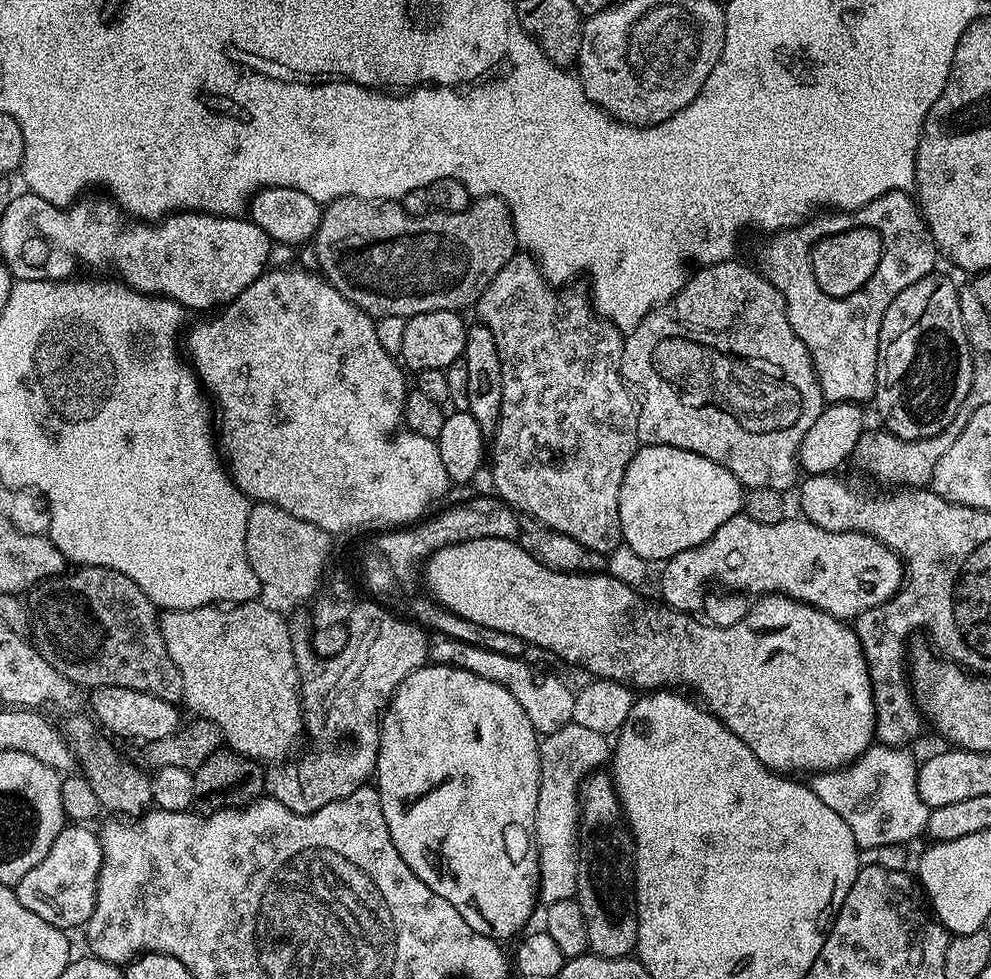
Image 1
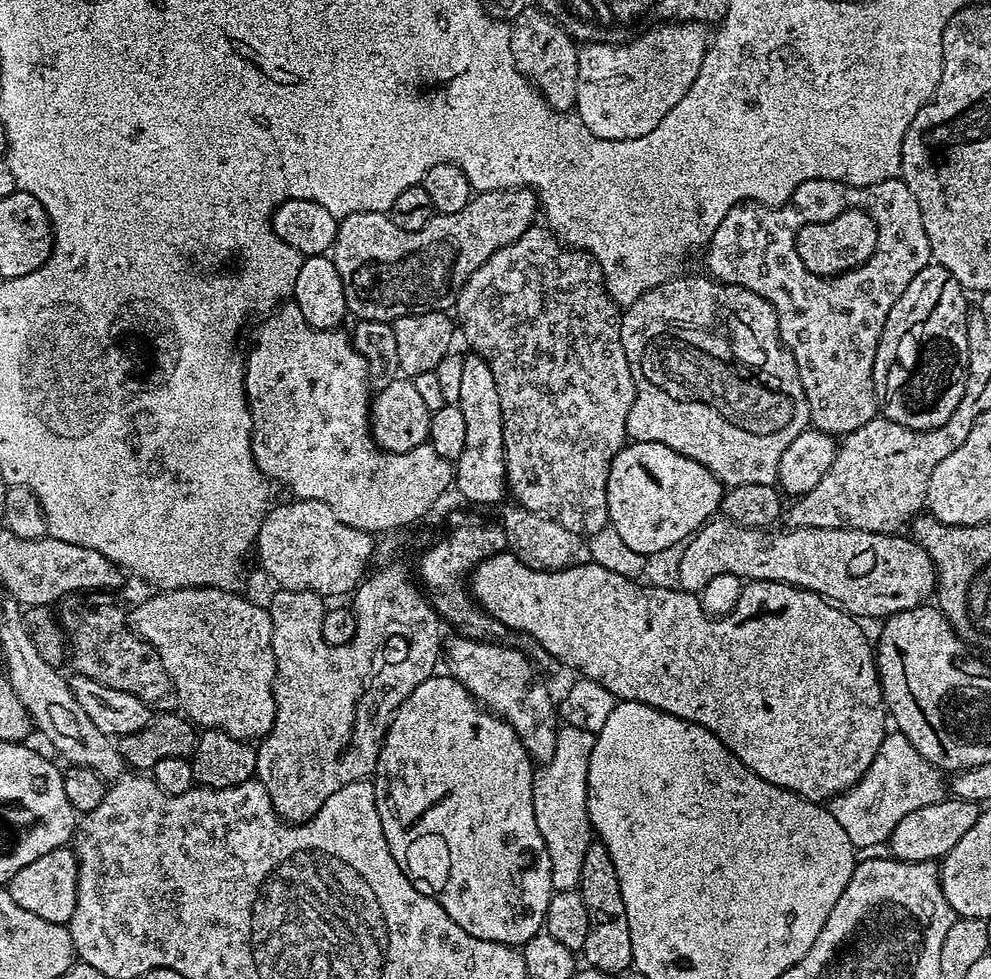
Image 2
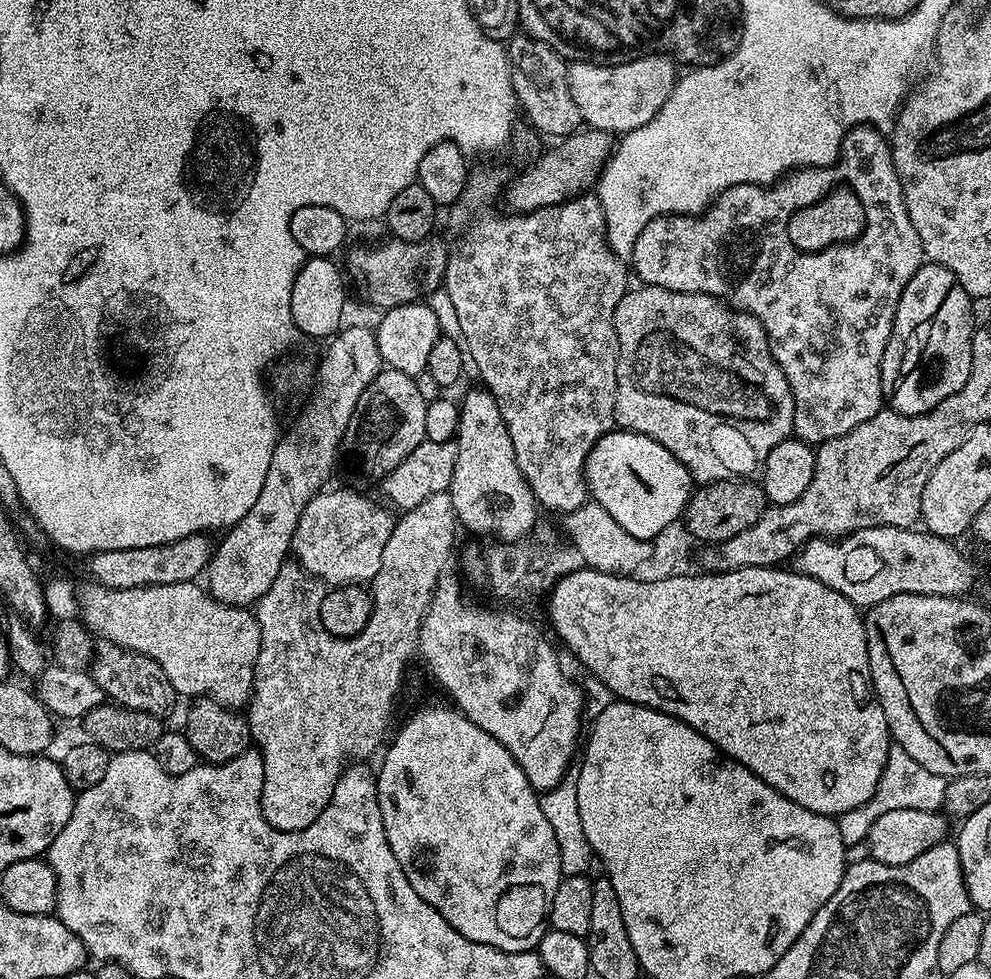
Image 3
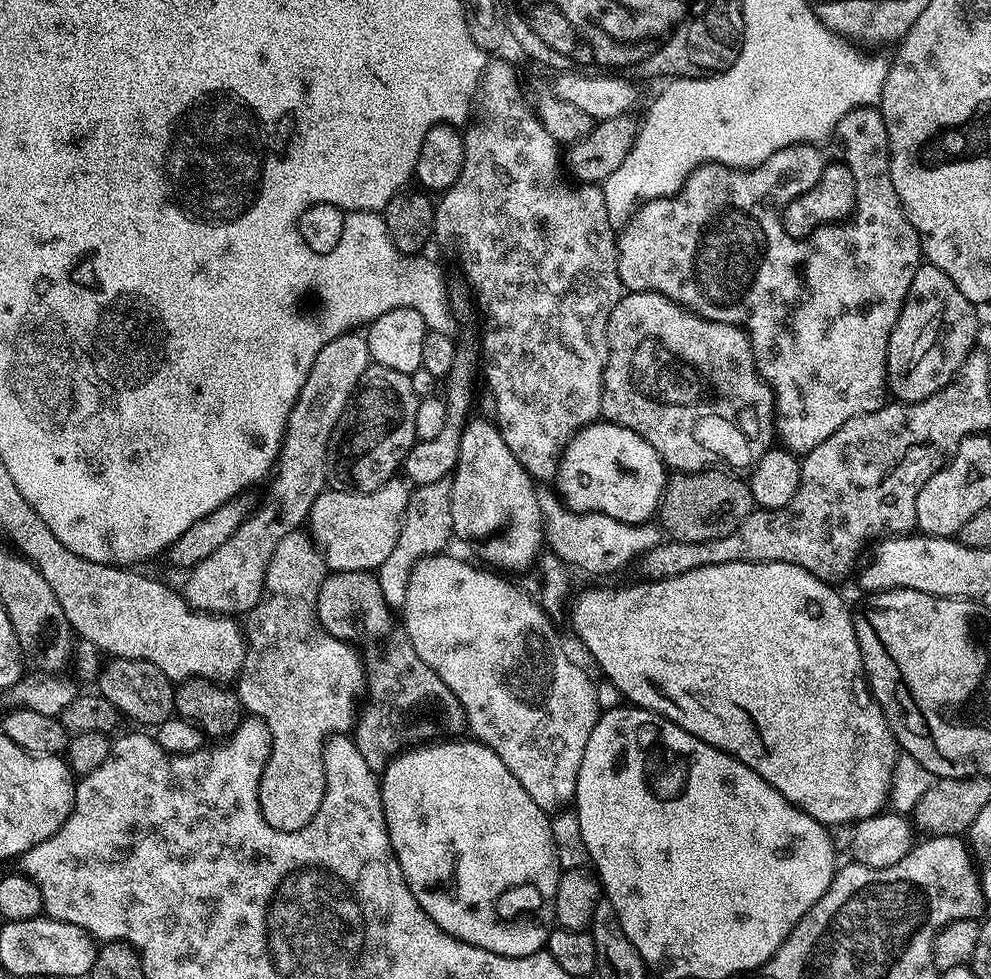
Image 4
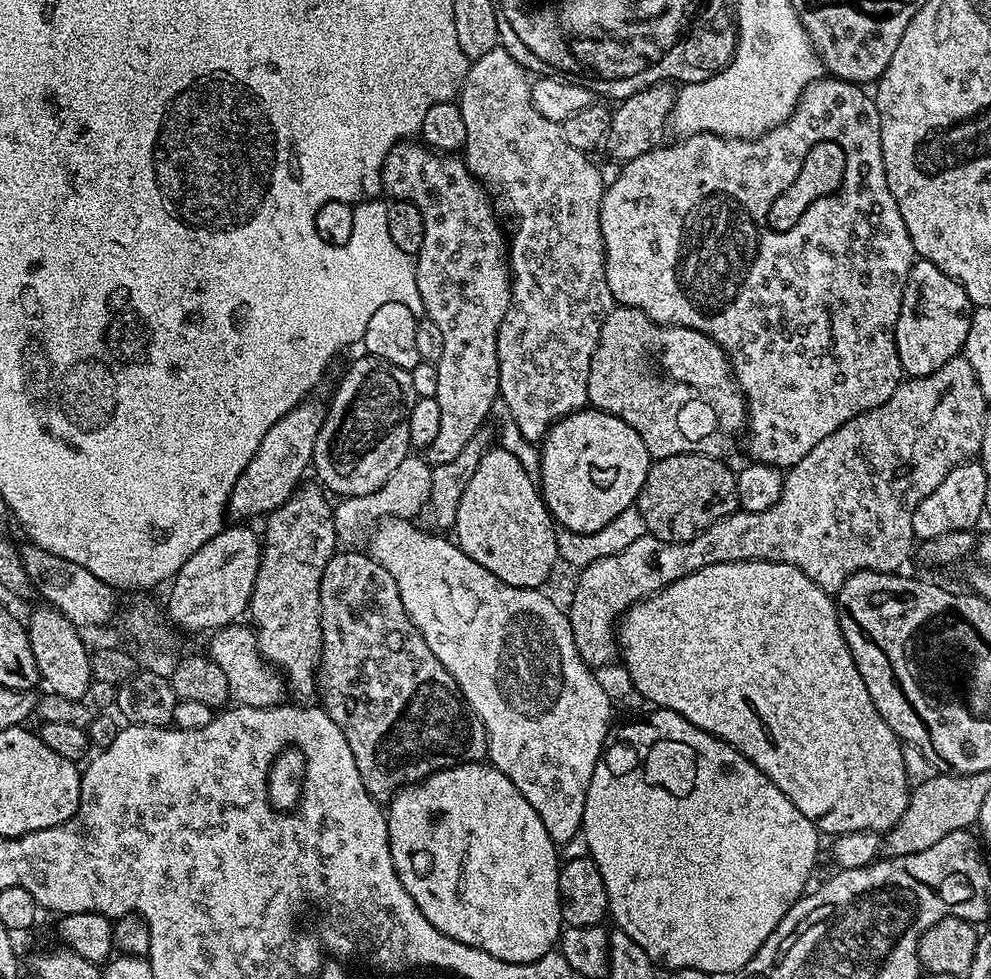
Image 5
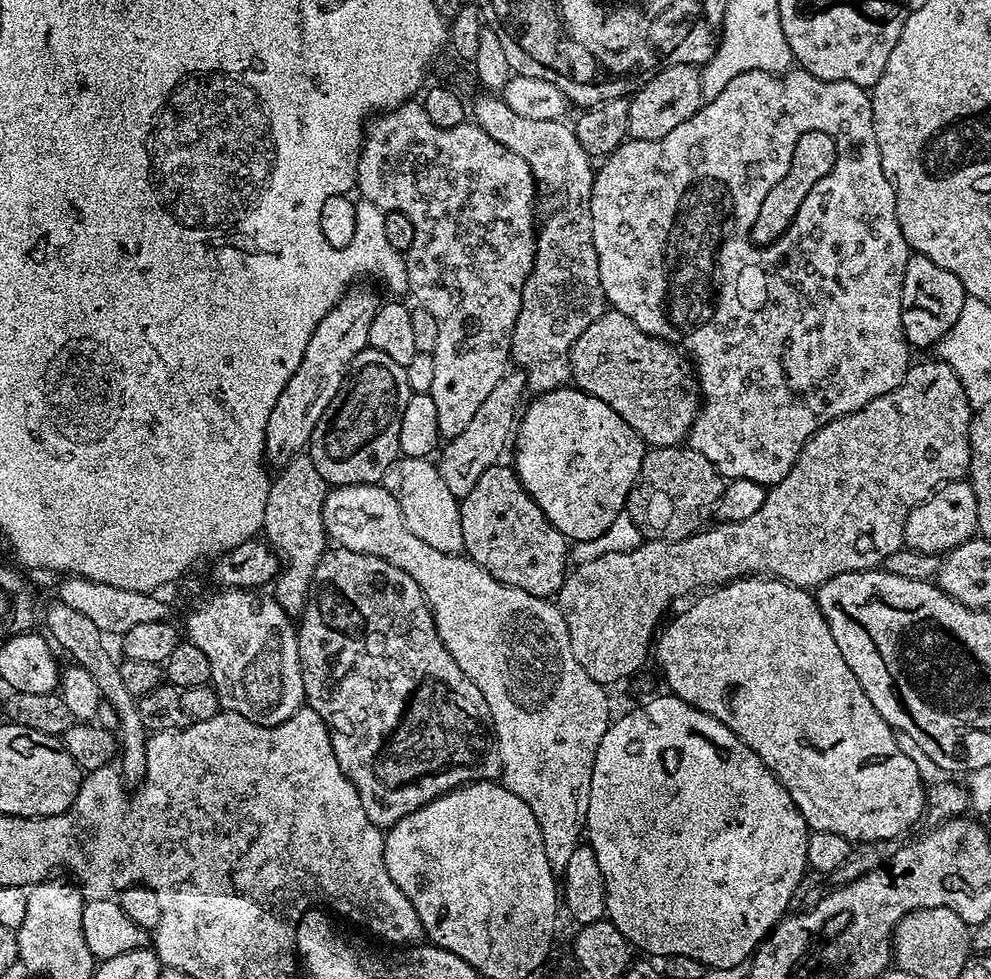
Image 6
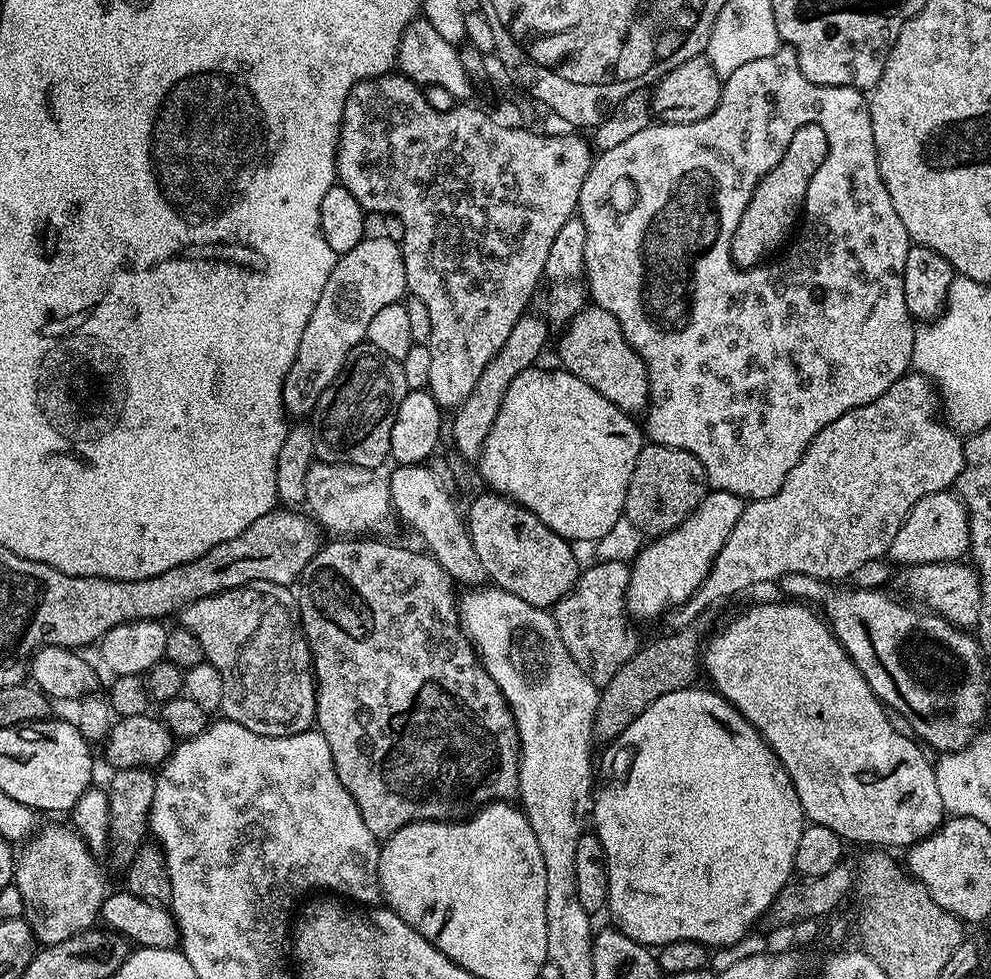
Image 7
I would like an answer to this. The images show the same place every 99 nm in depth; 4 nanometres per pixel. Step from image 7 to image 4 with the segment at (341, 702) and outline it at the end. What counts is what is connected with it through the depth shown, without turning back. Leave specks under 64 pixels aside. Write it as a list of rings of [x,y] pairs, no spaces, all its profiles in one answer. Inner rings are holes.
[[[333,572],[327,573],[328,577],[320,584],[320,589],[314,592],[316,606],[314,609],[315,619],[321,628],[324,628],[335,640],[342,640],[345,644],[359,646],[368,644],[371,640],[380,640],[392,628],[392,612],[384,601],[385,589],[375,580],[372,572]],[[407,642],[396,644],[385,656],[380,656],[377,660],[372,660],[366,664],[366,696],[368,692],[368,705],[359,709],[354,720],[354,739],[358,746],[358,754],[366,758],[366,766],[374,773],[383,773],[389,762],[397,756],[415,749],[421,742],[428,742],[435,732],[464,732],[466,721],[464,718],[464,708],[458,702],[456,695],[418,658],[418,654],[413,650],[412,645]]]

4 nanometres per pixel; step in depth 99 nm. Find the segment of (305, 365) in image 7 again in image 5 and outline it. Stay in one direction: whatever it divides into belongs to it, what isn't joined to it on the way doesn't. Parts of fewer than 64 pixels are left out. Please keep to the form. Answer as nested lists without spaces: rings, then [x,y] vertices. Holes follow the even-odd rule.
[[[305,398],[298,406],[294,406],[282,419],[258,442],[258,450],[254,450],[254,458],[246,462],[246,470],[238,474],[238,482],[234,482],[232,493],[226,505],[226,512],[233,521],[248,522],[251,516],[267,517],[286,503],[293,492],[301,487],[304,471],[312,468],[314,442],[318,442],[318,430],[324,421],[325,401]]]

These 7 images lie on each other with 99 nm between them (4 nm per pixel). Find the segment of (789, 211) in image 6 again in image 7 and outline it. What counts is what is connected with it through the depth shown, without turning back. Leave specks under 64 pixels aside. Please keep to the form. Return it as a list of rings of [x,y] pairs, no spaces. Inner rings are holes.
[[[817,124],[798,126],[794,130],[794,138],[790,146],[786,146],[786,154],[774,166],[774,170],[763,173],[746,206],[742,210],[742,218],[738,222],[738,230],[734,230],[734,238],[730,242],[730,254],[737,268],[754,268],[769,259],[768,256],[788,236],[792,227],[797,227],[802,216],[806,190],[810,190],[810,182],[814,174],[818,174],[818,166],[826,162],[828,139],[826,130]]]

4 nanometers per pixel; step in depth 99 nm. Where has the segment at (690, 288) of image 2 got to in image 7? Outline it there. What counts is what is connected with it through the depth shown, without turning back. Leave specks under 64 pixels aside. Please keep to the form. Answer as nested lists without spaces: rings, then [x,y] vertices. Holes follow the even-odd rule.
[[[585,306],[571,321],[560,336],[560,360],[563,371],[582,378],[602,398],[614,402],[629,414],[643,413],[648,407],[648,371],[642,358],[626,342],[618,318],[610,310]]]

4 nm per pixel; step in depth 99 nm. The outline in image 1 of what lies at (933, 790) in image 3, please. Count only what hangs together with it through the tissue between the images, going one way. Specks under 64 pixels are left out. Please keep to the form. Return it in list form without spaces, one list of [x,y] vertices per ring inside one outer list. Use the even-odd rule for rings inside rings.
[[[879,742],[849,764],[835,772],[817,772],[811,777],[810,787],[854,834],[861,849],[891,844],[907,845],[908,840],[923,833],[928,827],[930,809],[918,794],[915,760],[904,746],[889,746]]]

